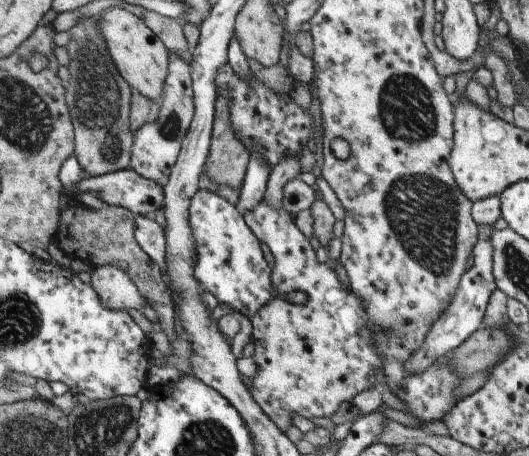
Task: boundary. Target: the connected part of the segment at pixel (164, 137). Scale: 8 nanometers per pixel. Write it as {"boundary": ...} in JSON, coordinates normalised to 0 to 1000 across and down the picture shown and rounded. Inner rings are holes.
{"boundary":[[[319,114],[318,167],[310,180],[310,206],[302,215],[299,259],[291,272],[272,272],[251,294],[244,368],[267,386],[289,395],[299,408],[314,408],[325,366],[333,360],[344,307],[359,281],[367,254],[367,202],[361,173],[361,140],[344,132],[333,114]]]}

